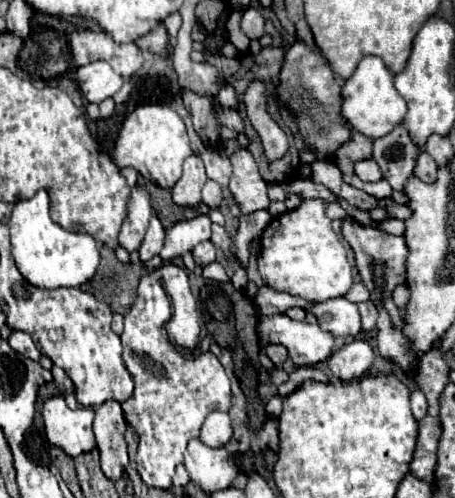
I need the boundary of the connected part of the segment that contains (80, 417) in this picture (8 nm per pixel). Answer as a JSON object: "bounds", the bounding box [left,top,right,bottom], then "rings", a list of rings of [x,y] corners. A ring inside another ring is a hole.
{"bounds":[42,397,96,457],"rings":[[[52,397],[44,403],[42,417],[50,445],[60,447],[70,457],[78,457],[96,447],[92,433],[94,409],[70,409],[64,397]]]}

